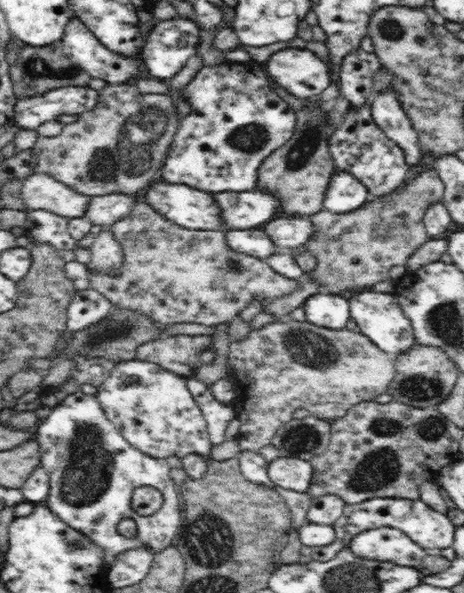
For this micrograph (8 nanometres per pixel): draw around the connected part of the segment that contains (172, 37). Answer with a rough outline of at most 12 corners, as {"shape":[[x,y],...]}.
{"shape":[[183,16],[159,20],[142,62],[170,80],[196,54],[199,25]]}

